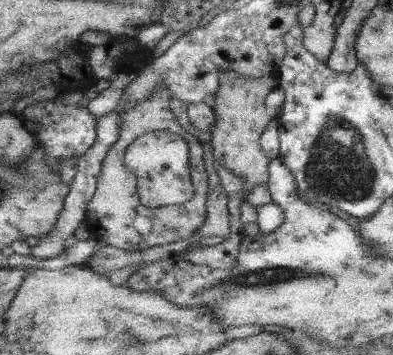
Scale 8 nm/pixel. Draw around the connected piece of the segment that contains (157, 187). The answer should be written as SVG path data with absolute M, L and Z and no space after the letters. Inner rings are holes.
M172 130L153 131L135 139L125 155L126 167L136 174L139 195L149 208L183 204L194 198L196 190L191 176L188 140Z

